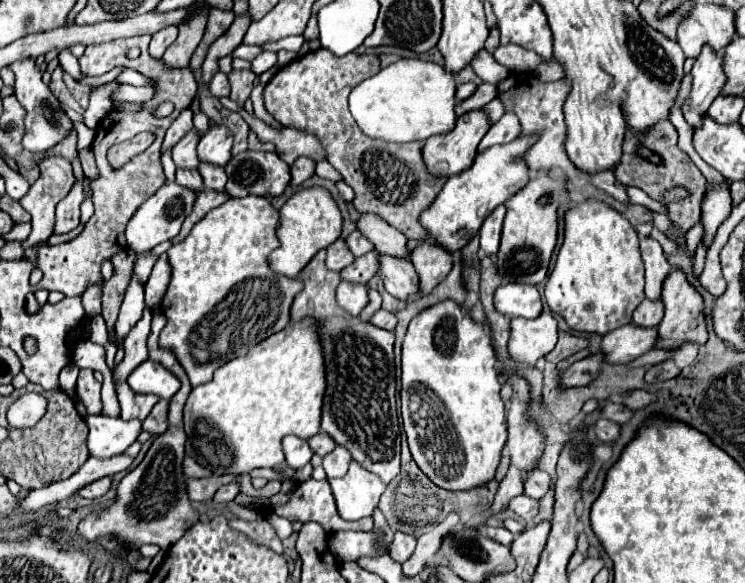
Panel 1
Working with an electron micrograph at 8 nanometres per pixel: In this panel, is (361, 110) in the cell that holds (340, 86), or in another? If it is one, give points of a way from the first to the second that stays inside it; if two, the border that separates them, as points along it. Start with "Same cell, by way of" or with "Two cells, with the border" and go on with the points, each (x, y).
Two cells, with the border (381, 68), (377, 74), (360, 82), (350, 92), (349, 109), (360, 130), (370, 138), (379, 138), (388, 142), (408, 143), (425, 141)

